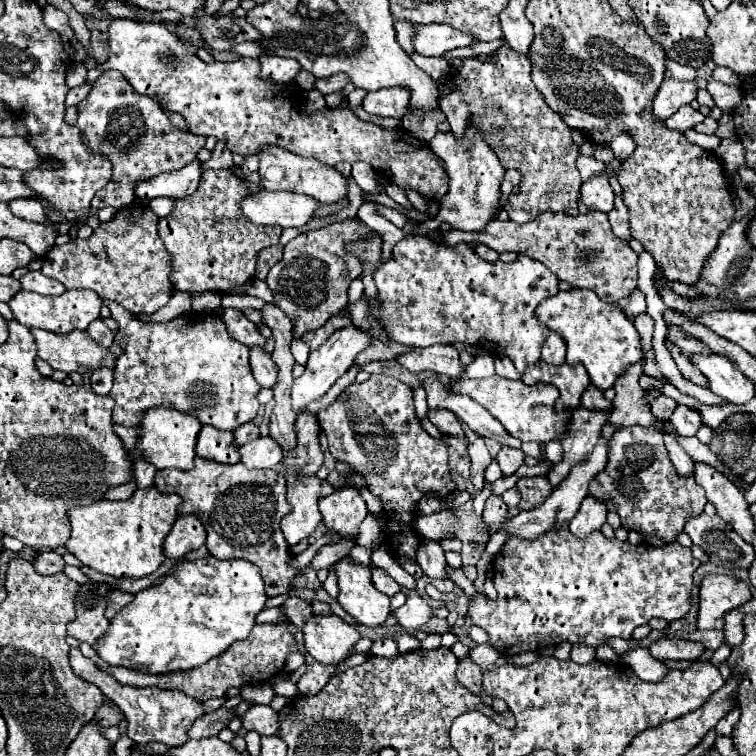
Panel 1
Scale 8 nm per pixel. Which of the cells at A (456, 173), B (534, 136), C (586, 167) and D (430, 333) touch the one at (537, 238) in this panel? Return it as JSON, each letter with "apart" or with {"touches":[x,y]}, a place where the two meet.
{"A":{"touches":[473,230]},"B":{"touches":[543,213]},"C":"apart","D":{"touches":[541,263]}}

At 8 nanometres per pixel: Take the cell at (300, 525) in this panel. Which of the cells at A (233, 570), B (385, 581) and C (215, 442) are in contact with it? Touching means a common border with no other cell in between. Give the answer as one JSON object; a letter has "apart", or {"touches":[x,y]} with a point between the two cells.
{"A":"apart","B":"apart","C":"apart"}

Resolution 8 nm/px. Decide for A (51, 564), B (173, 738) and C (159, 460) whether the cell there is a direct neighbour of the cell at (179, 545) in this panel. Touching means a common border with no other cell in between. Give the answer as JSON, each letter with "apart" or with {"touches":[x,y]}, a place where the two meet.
{"A":"apart","B":"apart","C":"apart"}

